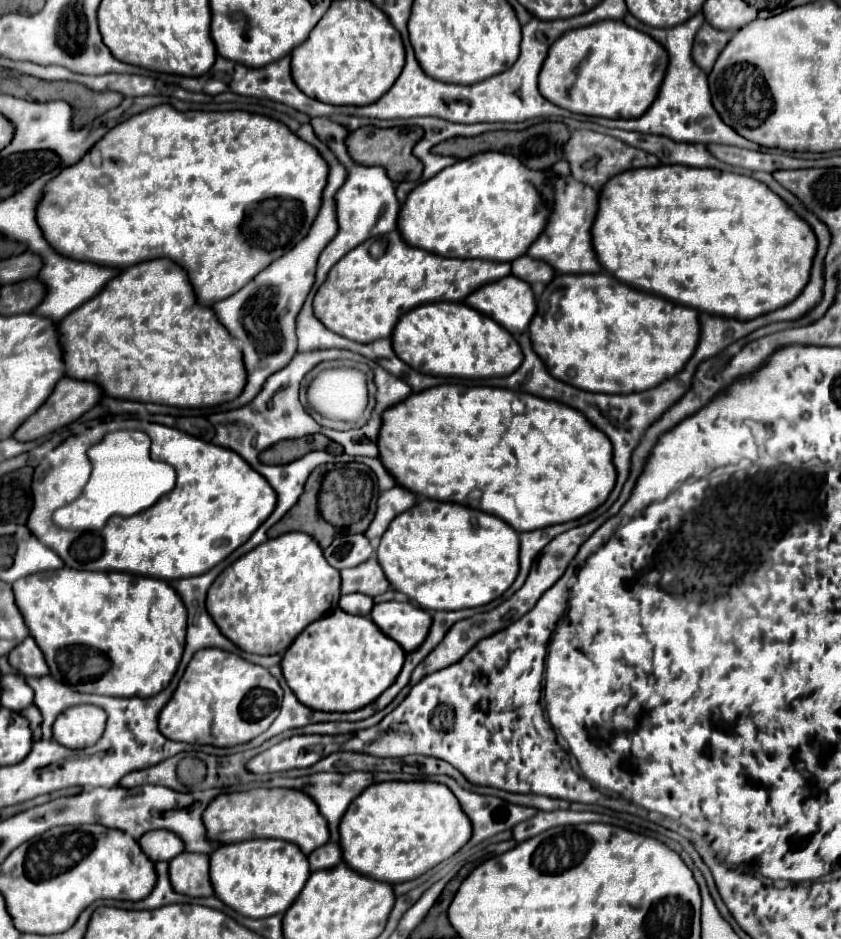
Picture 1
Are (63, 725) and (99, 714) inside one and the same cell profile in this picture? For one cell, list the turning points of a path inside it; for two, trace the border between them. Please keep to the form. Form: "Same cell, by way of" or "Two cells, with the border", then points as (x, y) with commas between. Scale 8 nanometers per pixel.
Same cell, by way of (81, 718)

